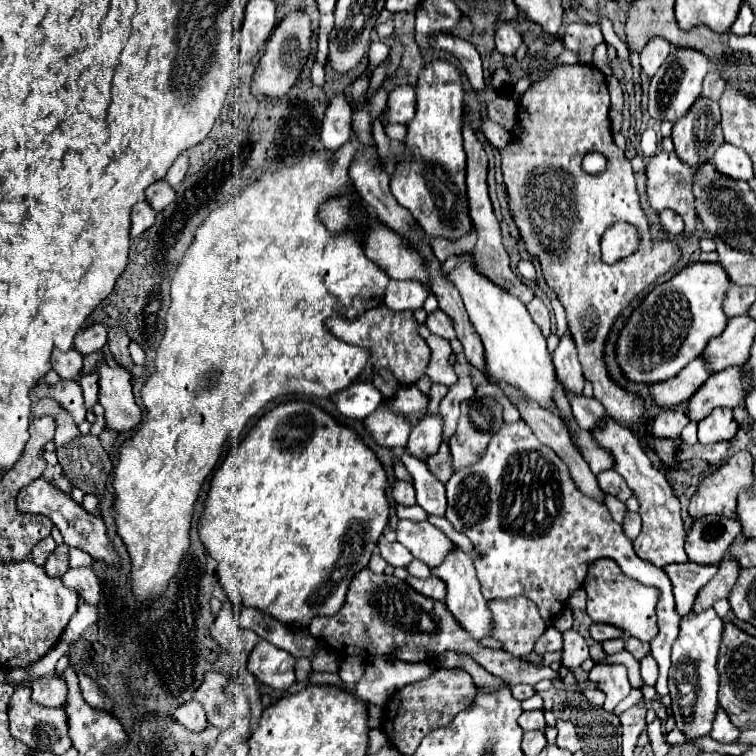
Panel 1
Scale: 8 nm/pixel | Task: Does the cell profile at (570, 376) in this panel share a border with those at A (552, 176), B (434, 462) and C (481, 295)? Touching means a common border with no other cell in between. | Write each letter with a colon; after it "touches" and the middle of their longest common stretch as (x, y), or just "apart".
A: touches (576, 354)
B: apart
C: touches (554, 369)

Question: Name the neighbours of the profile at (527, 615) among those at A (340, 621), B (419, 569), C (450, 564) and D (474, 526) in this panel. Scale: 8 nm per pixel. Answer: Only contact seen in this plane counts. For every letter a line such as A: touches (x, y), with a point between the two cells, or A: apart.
A: touches (513, 655)
B: apart
C: touches (492, 616)
D: touches (525, 597)

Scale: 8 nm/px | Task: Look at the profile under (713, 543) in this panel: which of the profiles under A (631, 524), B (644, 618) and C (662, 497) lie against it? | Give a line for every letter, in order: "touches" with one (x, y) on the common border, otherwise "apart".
A: apart
B: apart
C: touches (684, 547)

